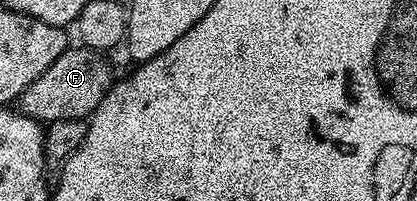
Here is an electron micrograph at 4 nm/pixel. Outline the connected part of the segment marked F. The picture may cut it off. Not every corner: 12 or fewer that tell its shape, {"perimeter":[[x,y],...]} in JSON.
{"perimeter":[[69,47],[17,105],[37,122],[87,119],[111,89],[102,52]]}

